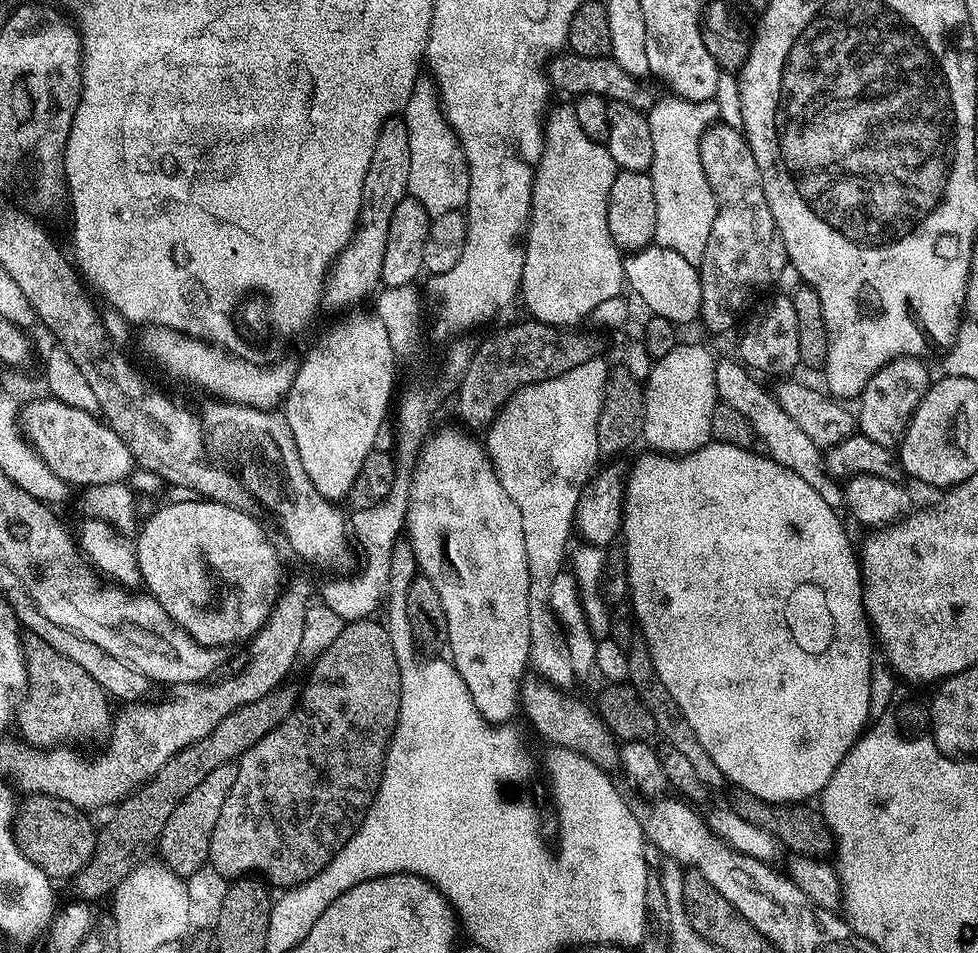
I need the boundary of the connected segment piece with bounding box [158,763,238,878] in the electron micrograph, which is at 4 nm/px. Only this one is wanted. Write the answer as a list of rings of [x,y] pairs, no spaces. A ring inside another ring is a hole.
[[[235,763],[217,766],[198,782],[198,786],[194,786],[194,790],[190,790],[190,794],[186,794],[186,798],[182,798],[182,802],[178,802],[178,806],[174,806],[174,814],[170,814],[170,822],[166,822],[158,845],[159,859],[174,875],[187,878],[206,864],[214,826],[218,814],[222,814],[222,802],[226,802],[234,786],[234,778],[238,778]]]

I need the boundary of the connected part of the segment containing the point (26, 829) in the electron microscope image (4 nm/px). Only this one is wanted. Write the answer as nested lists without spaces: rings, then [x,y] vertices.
[[[32,794],[27,797],[29,800],[19,805],[14,821],[14,831],[16,834],[16,845],[18,850],[22,850],[22,854],[26,854],[26,858],[30,858],[30,862],[34,862],[34,866],[38,866],[38,870],[42,870],[53,882],[59,880],[71,881],[81,870],[90,862],[90,858],[96,853],[97,829],[92,829],[92,824],[87,820],[85,813],[74,807],[70,802],[66,802],[62,798],[54,798],[53,796],[41,796]]]

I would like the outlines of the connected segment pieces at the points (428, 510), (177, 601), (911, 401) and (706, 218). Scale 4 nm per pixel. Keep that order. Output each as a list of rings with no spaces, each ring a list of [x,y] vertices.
[[[440,432],[429,435],[424,441],[420,455],[416,457],[416,469],[412,472],[412,494],[408,502],[408,533],[412,538],[412,552],[420,563],[419,571],[434,582],[434,590],[438,590],[438,598],[442,598],[442,606],[446,610],[448,623],[447,651],[452,651],[450,663],[458,670],[462,682],[466,682],[466,690],[474,698],[474,706],[482,713],[491,724],[497,726],[507,725],[522,708],[522,685],[525,683],[524,671],[530,668],[530,618],[528,617],[528,591],[530,590],[530,570],[526,562],[526,538],[522,530],[522,514],[518,514],[518,506],[502,490],[502,482],[498,478],[492,461],[486,455],[483,443],[478,444],[456,432]]]
[[[188,498],[160,508],[148,521],[143,521],[134,540],[136,561],[142,584],[170,614],[170,618],[188,637],[207,650],[221,650],[239,640],[251,641],[256,631],[268,621],[276,597],[282,591],[280,560],[276,548],[268,541],[256,516],[237,508],[203,498]]]
[[[899,356],[889,364],[882,366],[870,378],[864,391],[858,397],[858,428],[863,436],[878,442],[882,446],[895,449],[908,429],[910,418],[928,393],[928,364],[915,356]]]
[[[668,94],[647,111],[650,138],[654,142],[654,158],[650,175],[654,182],[654,202],[658,210],[655,243],[661,248],[678,250],[686,262],[699,265],[704,244],[710,238],[710,226],[716,217],[714,190],[706,178],[700,157],[704,132],[717,123],[720,108],[715,99],[694,102]]]

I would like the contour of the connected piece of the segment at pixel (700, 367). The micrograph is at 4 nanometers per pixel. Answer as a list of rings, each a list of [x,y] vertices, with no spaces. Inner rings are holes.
[[[678,342],[670,354],[659,357],[653,363],[644,386],[644,434],[643,443],[648,443],[649,449],[660,454],[676,454],[681,450],[693,452],[703,448],[712,440],[710,418],[714,418],[714,406],[718,403],[716,395],[716,362],[717,357],[711,356],[700,344],[684,344]]]

